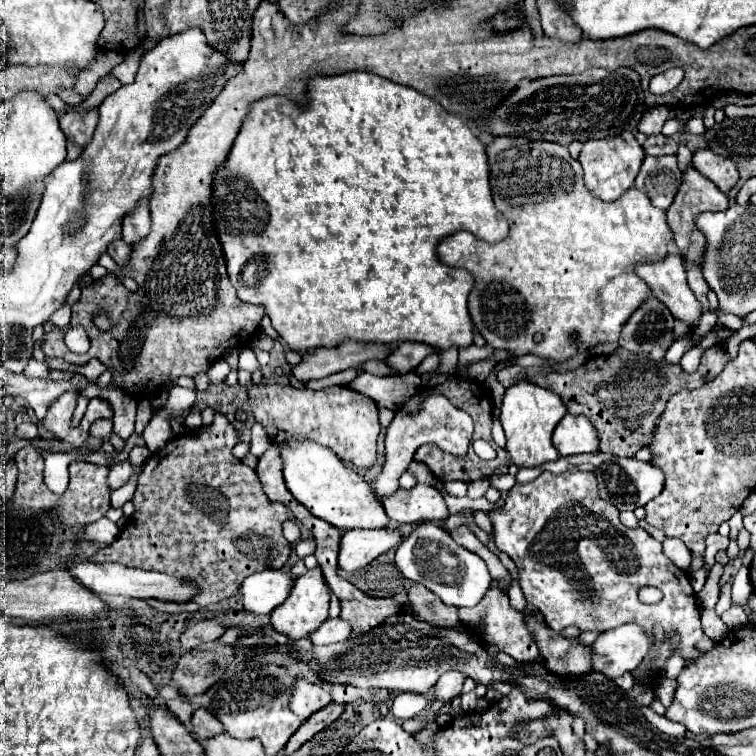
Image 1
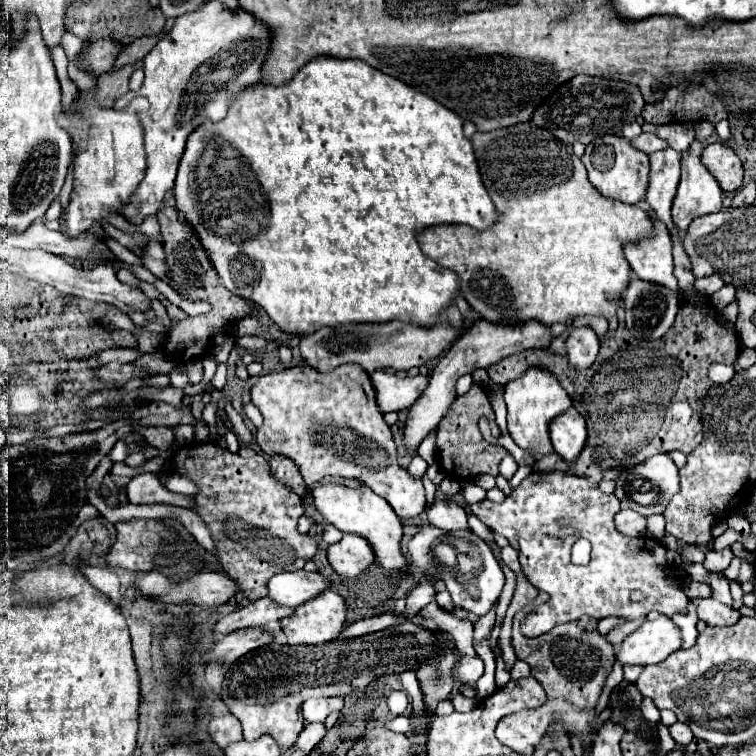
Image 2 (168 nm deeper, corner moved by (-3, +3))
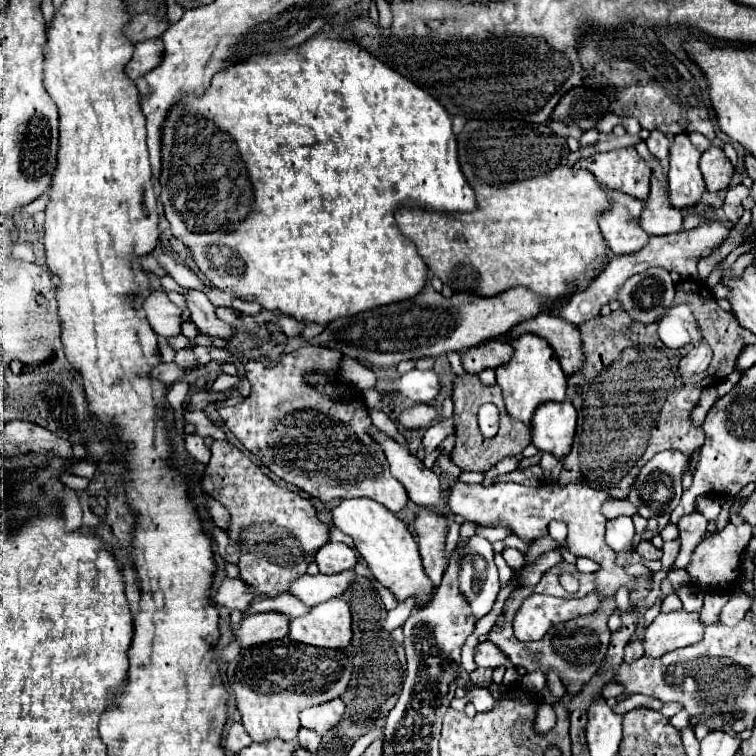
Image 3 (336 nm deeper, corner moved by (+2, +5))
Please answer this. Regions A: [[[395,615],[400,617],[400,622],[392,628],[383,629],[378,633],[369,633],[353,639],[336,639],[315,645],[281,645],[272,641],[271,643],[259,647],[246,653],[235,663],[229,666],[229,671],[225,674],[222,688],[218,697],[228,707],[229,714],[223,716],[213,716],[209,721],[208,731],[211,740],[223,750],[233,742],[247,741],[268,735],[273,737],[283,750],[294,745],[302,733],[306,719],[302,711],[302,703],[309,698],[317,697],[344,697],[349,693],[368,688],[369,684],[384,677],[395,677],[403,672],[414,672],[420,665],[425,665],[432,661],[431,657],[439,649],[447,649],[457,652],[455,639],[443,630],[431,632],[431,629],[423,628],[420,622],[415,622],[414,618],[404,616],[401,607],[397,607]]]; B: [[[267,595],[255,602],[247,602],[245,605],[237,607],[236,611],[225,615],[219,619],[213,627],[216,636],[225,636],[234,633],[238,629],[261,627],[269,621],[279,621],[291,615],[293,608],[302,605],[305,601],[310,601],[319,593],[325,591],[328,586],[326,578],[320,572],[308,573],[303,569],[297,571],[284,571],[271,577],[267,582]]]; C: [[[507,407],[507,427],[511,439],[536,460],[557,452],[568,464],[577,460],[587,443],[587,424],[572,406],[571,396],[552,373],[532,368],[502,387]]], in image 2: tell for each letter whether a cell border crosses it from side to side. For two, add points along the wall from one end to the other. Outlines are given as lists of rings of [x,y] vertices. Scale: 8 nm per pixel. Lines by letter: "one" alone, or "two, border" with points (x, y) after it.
A: two, border (229, 714), (233, 715), (240, 723), (243, 737)
B: two, border (266, 596), (279, 604), (292, 608)
C: two, border (571, 406), (548, 425), (548, 433), (554, 450)

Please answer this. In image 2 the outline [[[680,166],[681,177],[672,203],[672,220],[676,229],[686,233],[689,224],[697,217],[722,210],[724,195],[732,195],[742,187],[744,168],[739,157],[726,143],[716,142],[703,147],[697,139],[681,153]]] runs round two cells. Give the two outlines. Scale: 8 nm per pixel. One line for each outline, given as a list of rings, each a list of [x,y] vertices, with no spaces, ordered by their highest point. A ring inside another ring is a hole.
[[[695,139],[688,149],[681,153],[681,177],[677,194],[672,203],[672,220],[675,228],[679,229],[681,233],[686,233],[689,224],[697,217],[722,210],[725,192],[723,192],[715,177],[711,175],[709,169],[701,162],[700,157],[703,149],[702,142]]]
[[[716,142],[707,145],[700,158],[725,194],[732,195],[742,187],[743,164],[726,143]]]

